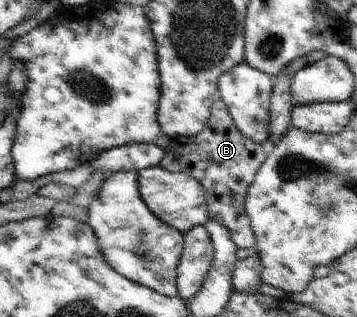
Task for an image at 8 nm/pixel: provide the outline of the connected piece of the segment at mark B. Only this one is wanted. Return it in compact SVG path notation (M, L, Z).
M219 98L212 103L211 115L204 131L195 136L178 136L171 140L159 166L169 172L186 171L198 179L207 201L208 219L220 221L224 227L228 227L232 243L236 247L253 251L256 247L256 235L252 231L250 217L244 211L244 197L256 172L274 146L271 142L257 144L244 137L236 129L226 104Z

